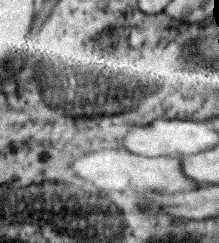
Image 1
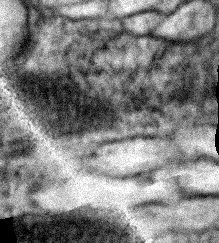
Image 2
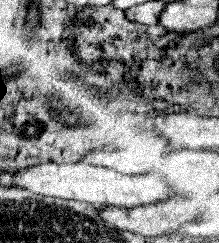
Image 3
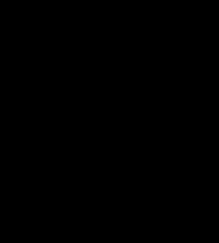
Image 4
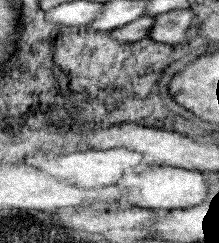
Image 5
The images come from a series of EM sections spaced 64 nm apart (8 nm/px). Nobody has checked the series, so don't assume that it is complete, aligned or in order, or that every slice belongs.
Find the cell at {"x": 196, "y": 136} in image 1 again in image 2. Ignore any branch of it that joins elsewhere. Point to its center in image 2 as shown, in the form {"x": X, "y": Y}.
{"x": 138, "y": 157}

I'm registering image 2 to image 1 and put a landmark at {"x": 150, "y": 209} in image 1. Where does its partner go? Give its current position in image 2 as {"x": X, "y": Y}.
{"x": 152, "y": 223}

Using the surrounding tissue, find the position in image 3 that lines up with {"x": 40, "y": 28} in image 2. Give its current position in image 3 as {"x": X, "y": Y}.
{"x": 52, "y": 14}

